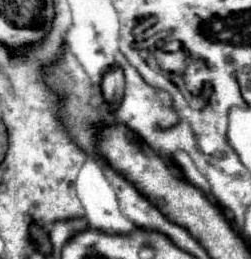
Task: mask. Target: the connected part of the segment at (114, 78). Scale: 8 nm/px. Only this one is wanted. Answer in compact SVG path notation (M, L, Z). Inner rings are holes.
M119 66L111 68L103 80L101 80L101 90L103 90L103 96L109 104L117 104L123 96L123 88L125 88L125 76L123 76L123 70Z

